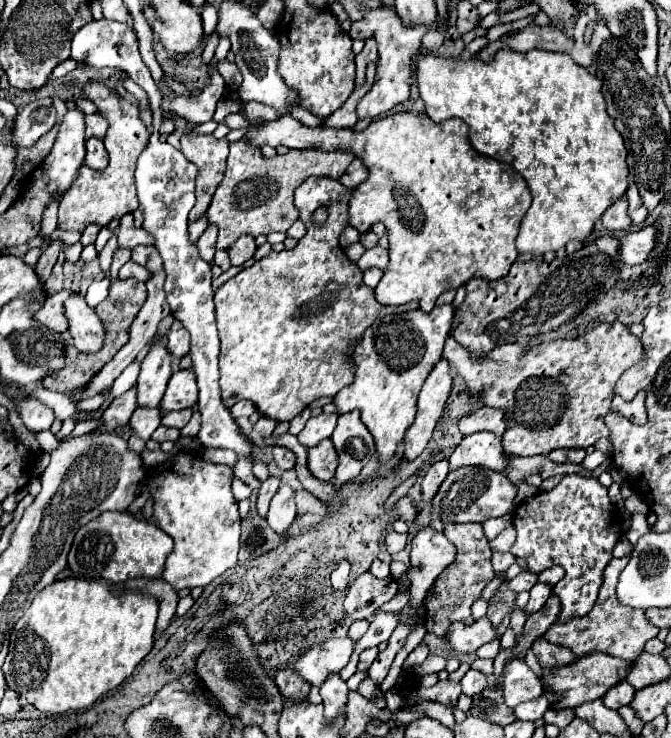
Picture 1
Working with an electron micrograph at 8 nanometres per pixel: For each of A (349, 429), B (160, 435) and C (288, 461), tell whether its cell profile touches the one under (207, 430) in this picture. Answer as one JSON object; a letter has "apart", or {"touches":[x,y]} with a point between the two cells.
{"A":"apart","B":"apart","C":"apart"}

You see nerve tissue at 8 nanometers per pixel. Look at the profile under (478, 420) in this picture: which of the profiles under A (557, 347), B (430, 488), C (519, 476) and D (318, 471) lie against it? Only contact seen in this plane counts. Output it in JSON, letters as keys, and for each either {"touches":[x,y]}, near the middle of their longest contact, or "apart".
{"A":{"touches":[503,415]},"B":"apart","C":"apart","D":"apart"}

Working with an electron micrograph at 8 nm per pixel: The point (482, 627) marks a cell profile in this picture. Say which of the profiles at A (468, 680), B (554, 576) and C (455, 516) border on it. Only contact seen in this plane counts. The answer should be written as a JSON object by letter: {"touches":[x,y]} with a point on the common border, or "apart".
{"A":"apart","B":"apart","C":"apart"}

